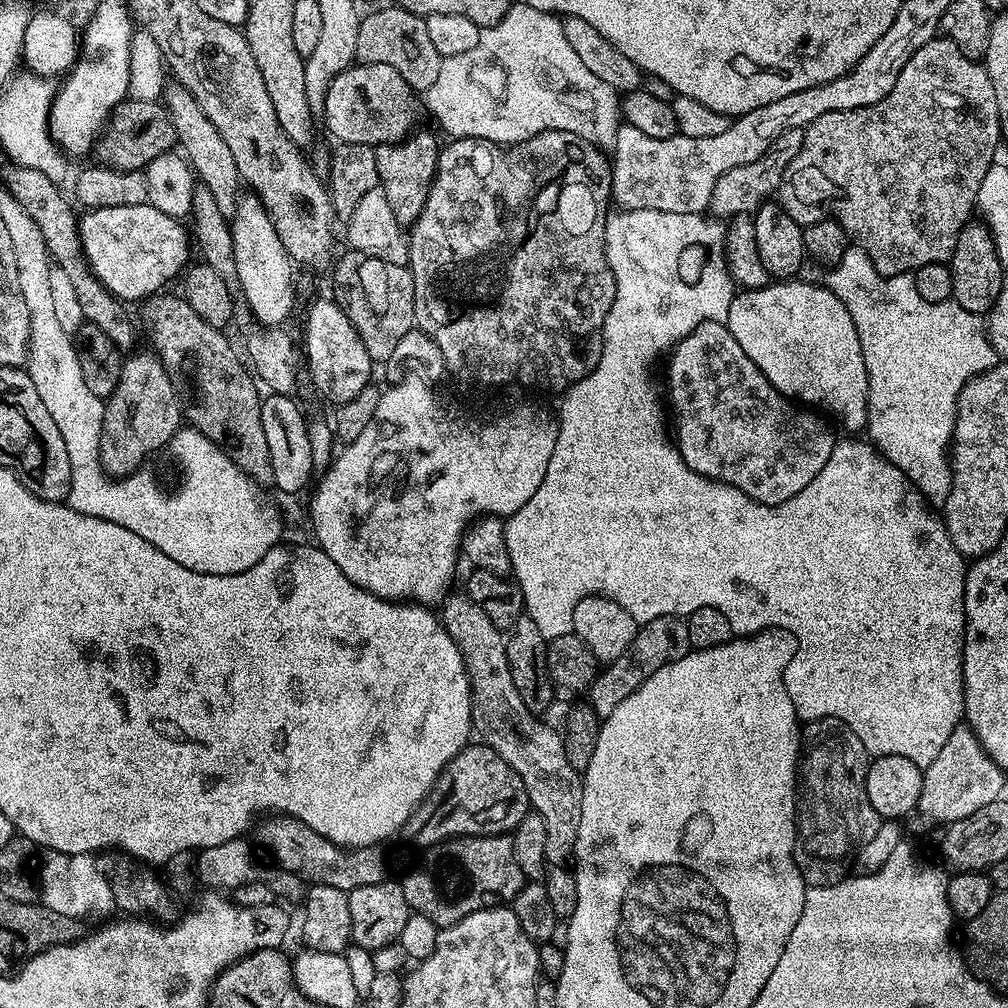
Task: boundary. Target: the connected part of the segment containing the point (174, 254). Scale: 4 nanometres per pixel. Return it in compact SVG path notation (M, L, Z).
M135 204L134 206L106 206L105 208L90 208L83 213L78 220L78 227L80 230L80 245L84 251L84 258L88 262L88 267L91 268L94 275L101 280L106 286L106 290L110 290L122 302L129 302L128 300L143 301L145 298L155 296L159 293L170 280L174 279L176 274L179 274L185 269L189 263L188 260L188 240L190 244L190 232L187 227L183 228L181 221L177 217L170 214L162 214L162 210L158 210L154 205Z

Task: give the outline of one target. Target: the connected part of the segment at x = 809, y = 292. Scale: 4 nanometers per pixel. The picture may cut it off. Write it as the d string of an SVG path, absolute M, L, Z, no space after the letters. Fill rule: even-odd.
M793 278L769 282L764 288L737 291L730 302L726 323L730 334L738 338L738 346L746 350L746 358L762 370L781 394L808 406L821 404L825 413L833 412L852 432L867 425L868 375L862 342L850 310L823 283L807 284L804 278Z

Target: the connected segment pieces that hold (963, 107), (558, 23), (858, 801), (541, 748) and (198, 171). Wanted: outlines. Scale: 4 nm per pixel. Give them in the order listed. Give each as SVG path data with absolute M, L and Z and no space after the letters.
M937 38L926 42L926 46L922 46L912 55L910 62L906 62L904 69L898 74L898 82L894 82L894 90L890 90L890 94L886 94L882 102L865 108L822 114L822 118L814 118L814 122L808 124L804 129L802 150L798 150L798 154L784 171L778 189L778 203L790 214L790 218L794 218L794 222L798 222L801 226L829 218L837 220L842 230L846 230L849 241L871 258L874 266L883 276L912 274L916 269L927 264L943 264L951 261L952 251L956 249L958 242L958 234L965 224L973 219L978 186L982 186L982 178L986 178L986 170L990 170L990 166L997 159L996 147L1000 144L1000 131L1002 131L1000 107L998 98L994 94L994 86L988 77L988 69L983 63L966 58L960 53L958 46L954 46L954 42Z
M523 2L513 3L502 20L483 29L474 50L443 57L430 83L428 110L440 123L439 131L449 132L447 135L452 138L473 136L507 146L539 132L562 130L578 134L589 144L608 150L615 145L616 131L622 123L621 101L616 89L602 82L602 78L590 71L578 54L574 54L574 46L566 40L561 17L534 10L534 6L526 6Z
M829 716L803 725L794 855L808 888L830 886L845 879L850 862L878 834L882 821L866 796L869 763L870 754L850 725Z
M449 591L438 608L438 619L450 638L458 646L468 671L468 683L472 686L472 727L475 735L489 748L493 748L507 764L522 778L522 786L526 786L526 794L531 811L537 812L546 824L546 850L545 861L552 866L564 866L569 859L564 857L564 852L572 856L574 846L572 836L578 838L578 822L582 818L582 790L584 782L581 773L570 766L564 749L564 737L548 724L543 724L542 719L529 712L518 690L515 688L514 678L511 676L510 662L507 661L507 646L505 633L495 628L486 618L482 606L478 606L468 597L467 591Z
M172 82L165 87L162 93L162 103L168 109L170 118L174 122L177 143L181 146L193 173L197 176L201 185L210 190L210 194L214 196L214 202L217 203L218 210L226 219L231 219L236 215L237 202L241 191L239 188L242 188L242 181L230 146L223 141L222 136L214 127L214 123L206 118L206 114L202 112L198 102L194 100L194 95L190 94L190 90L184 88L180 83Z

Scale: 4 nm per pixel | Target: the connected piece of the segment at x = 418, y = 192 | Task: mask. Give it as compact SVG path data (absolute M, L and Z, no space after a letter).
M416 130L394 144L381 144L376 148L380 179L378 187L386 202L390 202L390 210L394 210L394 218L398 218L401 226L410 226L416 221L418 214L422 214L426 194L432 185L442 147L441 141L436 141L437 133L433 132Z

